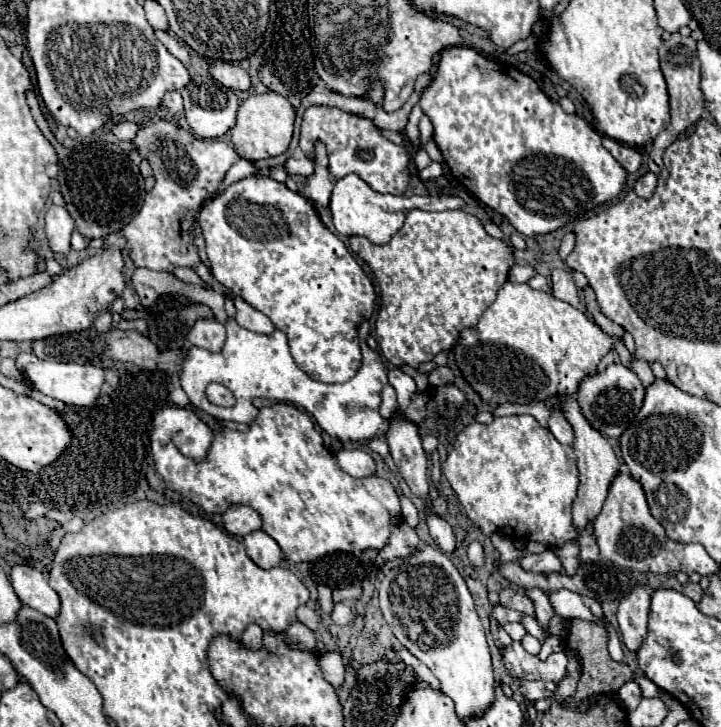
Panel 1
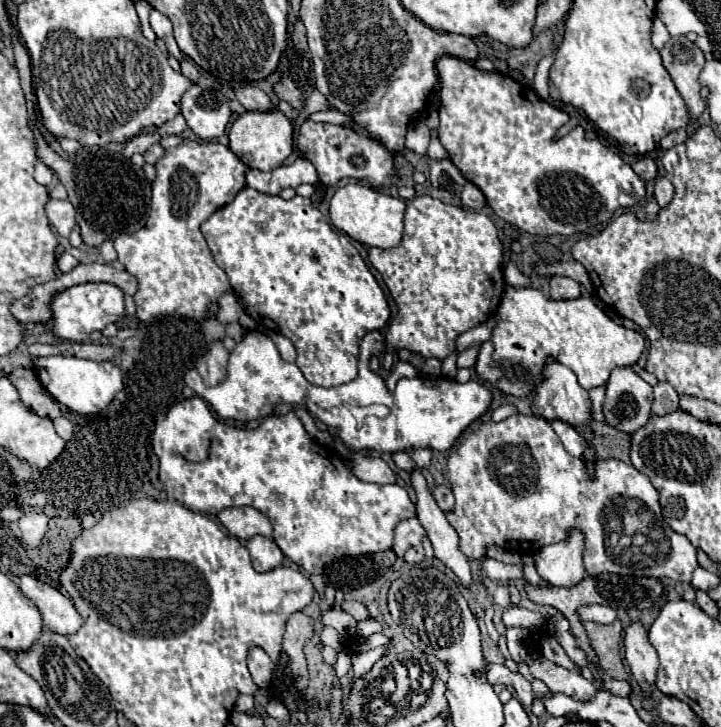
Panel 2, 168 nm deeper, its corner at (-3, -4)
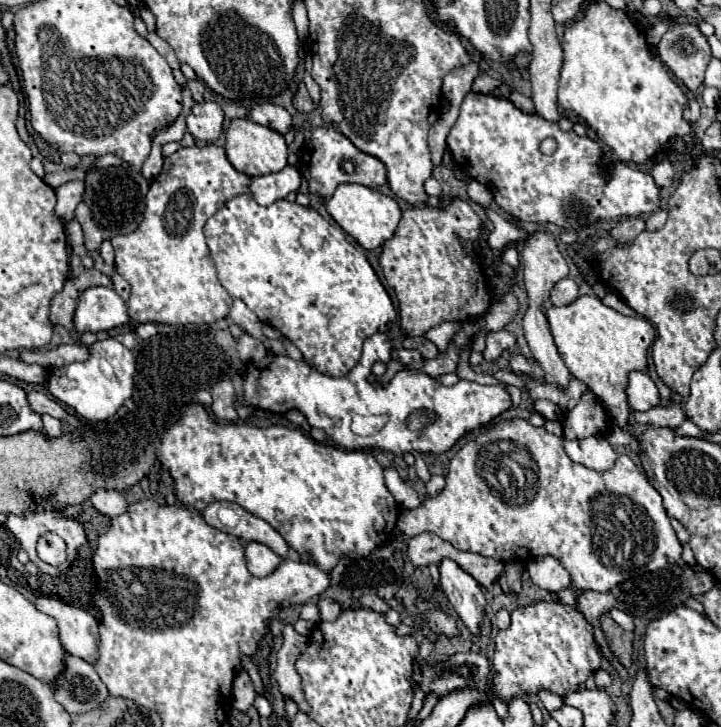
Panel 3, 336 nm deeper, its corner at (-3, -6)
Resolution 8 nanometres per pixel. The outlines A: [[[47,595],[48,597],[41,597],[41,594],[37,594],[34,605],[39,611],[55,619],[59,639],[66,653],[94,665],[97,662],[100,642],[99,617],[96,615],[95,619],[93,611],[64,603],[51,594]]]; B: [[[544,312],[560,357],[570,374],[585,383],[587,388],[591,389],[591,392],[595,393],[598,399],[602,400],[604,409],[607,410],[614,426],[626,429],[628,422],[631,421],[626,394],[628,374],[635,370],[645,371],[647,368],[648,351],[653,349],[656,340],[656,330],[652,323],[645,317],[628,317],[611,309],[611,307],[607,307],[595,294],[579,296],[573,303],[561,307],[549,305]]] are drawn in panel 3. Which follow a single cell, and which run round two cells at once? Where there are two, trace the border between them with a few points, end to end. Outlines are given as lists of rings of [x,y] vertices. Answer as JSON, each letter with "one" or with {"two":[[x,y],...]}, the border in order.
{"A":"one","B":"one"}

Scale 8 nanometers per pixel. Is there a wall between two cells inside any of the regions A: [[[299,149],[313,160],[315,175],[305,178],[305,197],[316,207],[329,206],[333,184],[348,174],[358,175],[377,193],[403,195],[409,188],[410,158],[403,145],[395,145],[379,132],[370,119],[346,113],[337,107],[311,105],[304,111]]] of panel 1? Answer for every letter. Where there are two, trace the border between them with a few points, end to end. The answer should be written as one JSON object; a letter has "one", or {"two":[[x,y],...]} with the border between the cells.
{"A":{"two":[[313,160],[314,145],[318,141],[320,142],[326,152],[327,171],[334,180]]}}

